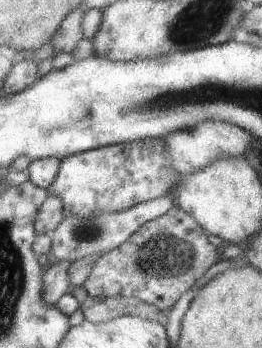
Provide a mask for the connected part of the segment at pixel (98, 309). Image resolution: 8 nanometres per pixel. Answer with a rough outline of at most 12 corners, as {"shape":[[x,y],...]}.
{"shape":[[132,296],[86,297],[92,323],[131,315],[166,325],[164,310]]}

